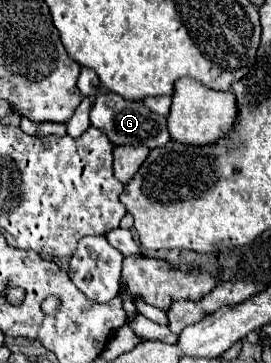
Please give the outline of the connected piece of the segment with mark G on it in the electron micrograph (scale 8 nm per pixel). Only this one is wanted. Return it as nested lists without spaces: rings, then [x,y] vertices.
[[[100,93],[90,111],[92,127],[104,131],[114,145],[146,145],[148,149],[158,149],[170,141],[166,117],[152,113],[144,103],[126,101],[116,93]]]

